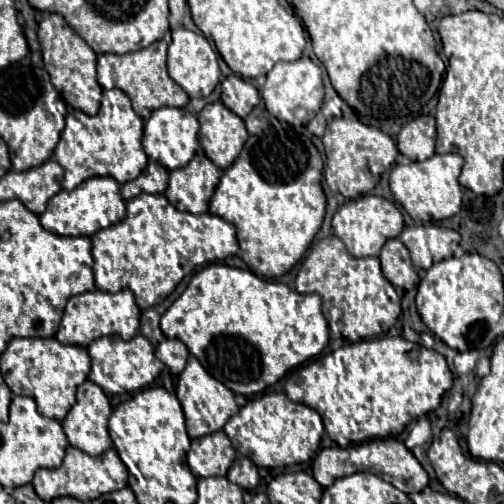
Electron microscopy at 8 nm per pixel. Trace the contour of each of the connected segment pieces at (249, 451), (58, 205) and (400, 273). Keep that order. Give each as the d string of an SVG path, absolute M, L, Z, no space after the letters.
M261 393L247 401L235 417L231 417L223 429L235 449L251 459L257 467L285 467L303 463L315 457L321 445L323 420L319 413L303 403L293 403L285 393Z
M91 177L85 179L73 191L59 191L47 203L47 211L39 215L43 229L57 235L85 235L91 237L99 229L115 225L125 217L125 201L119 193L119 183L113 177Z
M389 239L381 249L381 269L387 281L401 291L409 291L417 283L417 271L409 259L407 247L399 239Z

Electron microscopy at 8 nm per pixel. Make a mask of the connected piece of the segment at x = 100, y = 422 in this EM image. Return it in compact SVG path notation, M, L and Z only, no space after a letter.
M85 381L77 389L77 403L61 421L69 443L87 455L101 455L111 447L107 421L111 405L107 395L93 381Z

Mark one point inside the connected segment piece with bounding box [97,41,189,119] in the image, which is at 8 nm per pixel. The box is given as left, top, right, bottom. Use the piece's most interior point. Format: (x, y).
(142, 75)

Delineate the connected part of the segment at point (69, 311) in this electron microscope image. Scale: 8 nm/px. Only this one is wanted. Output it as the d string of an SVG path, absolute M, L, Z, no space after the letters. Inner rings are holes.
M95 289L89 293L75 295L67 301L55 339L63 345L87 347L93 339L105 337L105 335L119 335L125 341L129 341L131 337L137 335L137 331L139 331L139 307L135 305L135 297L131 289L121 289L117 293Z

